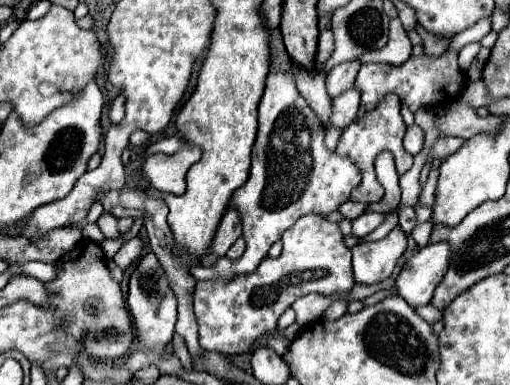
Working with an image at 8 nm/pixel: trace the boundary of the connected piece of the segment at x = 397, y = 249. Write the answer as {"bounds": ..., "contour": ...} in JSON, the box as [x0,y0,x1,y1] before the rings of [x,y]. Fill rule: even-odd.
{"bounds":[351,227,407,285],"contour":[[[395,227],[385,239],[355,245],[351,249],[355,281],[371,285],[391,277],[399,257],[405,251],[407,251],[407,237],[399,227]]]}

